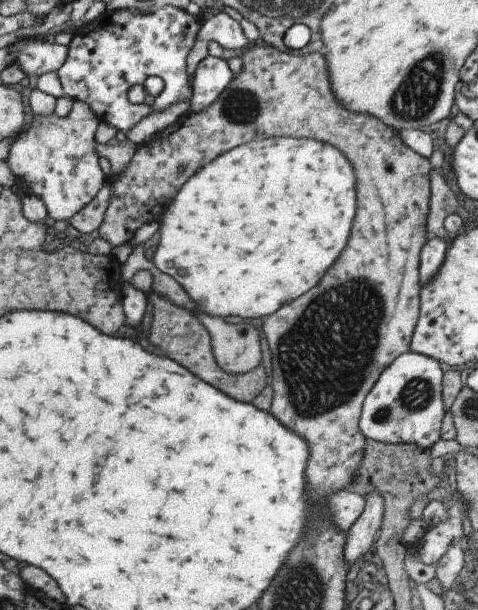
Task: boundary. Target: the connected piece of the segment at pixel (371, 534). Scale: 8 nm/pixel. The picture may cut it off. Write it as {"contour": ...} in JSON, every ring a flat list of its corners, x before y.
{"contour":[[372,490,365,495,364,501,363,512,347,531,343,554,348,567,362,553,371,552,376,533,381,526,383,497,376,490]]}

